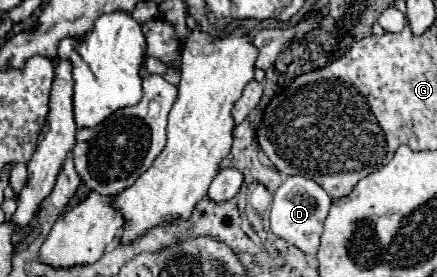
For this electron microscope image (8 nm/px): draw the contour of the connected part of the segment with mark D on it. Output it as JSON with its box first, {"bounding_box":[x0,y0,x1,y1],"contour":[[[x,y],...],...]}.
{"bounding_box":[271,176,331,254],"contour":[[[289,176],[273,196],[271,206],[271,230],[275,236],[287,240],[307,254],[315,254],[319,248],[319,238],[323,232],[323,222],[331,206],[329,194],[317,186],[313,180],[303,176]]]}

